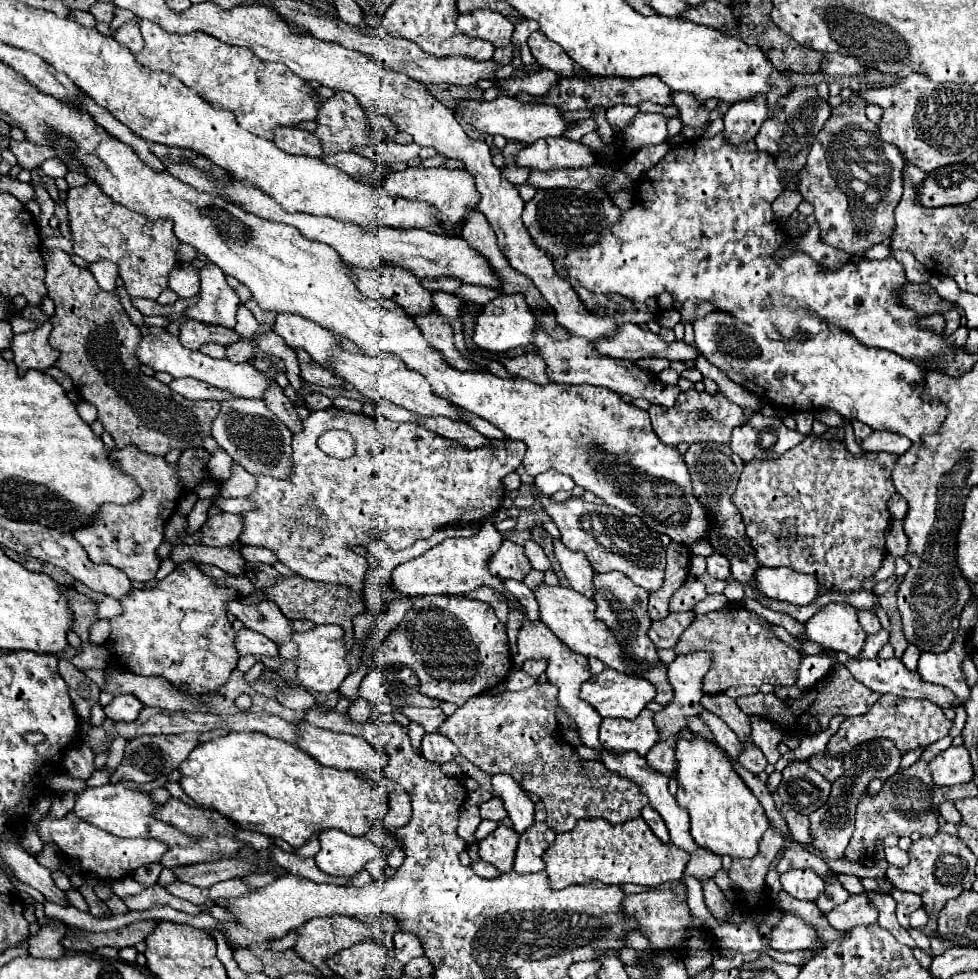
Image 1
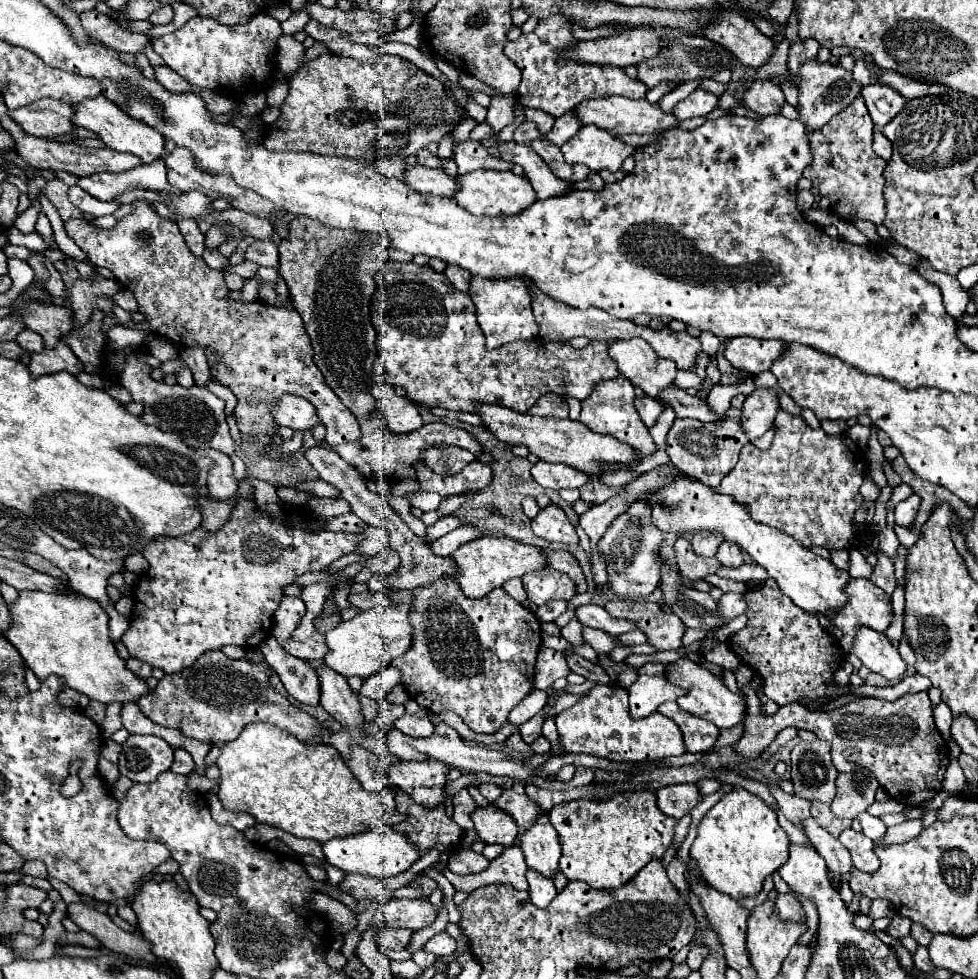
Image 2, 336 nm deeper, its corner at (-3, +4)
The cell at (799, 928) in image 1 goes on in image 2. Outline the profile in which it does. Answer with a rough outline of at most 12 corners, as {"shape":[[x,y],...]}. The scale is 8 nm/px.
{"shape":[[779,893],[779,919],[799,923],[807,919],[803,905],[791,893]]}

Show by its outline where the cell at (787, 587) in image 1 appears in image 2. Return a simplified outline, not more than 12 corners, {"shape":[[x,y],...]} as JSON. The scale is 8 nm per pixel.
{"shape":[[849,579],[847,605],[829,611],[851,651],[855,629],[885,631],[891,599],[869,579]]}

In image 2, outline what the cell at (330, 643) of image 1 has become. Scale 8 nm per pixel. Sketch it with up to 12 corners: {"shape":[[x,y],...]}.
{"shape":[[409,605],[325,633],[325,663],[369,677],[411,645]]}

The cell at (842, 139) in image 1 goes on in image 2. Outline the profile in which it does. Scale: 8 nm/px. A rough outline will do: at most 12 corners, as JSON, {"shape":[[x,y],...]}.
{"shape":[[859,95],[809,135],[831,213],[885,219],[887,163]]}

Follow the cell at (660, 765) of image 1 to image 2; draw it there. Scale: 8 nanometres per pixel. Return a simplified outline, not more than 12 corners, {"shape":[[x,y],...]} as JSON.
{"shape":[[675,701],[657,711],[679,725],[689,753],[715,745],[719,729],[681,711]]}

